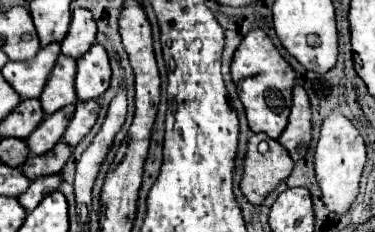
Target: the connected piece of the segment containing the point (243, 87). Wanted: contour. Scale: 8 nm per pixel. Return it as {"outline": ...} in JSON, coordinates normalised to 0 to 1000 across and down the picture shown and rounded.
{"outline":[[[677,121],[656,147],[635,216],[619,250],[619,345],[635,379],[635,414],[656,466],[661,534],[672,569],[704,569],[720,595],[741,595],[768,534],[773,440],[779,440],[779,371],[784,371],[784,302],[747,241],[725,172],[704,129]]]}

